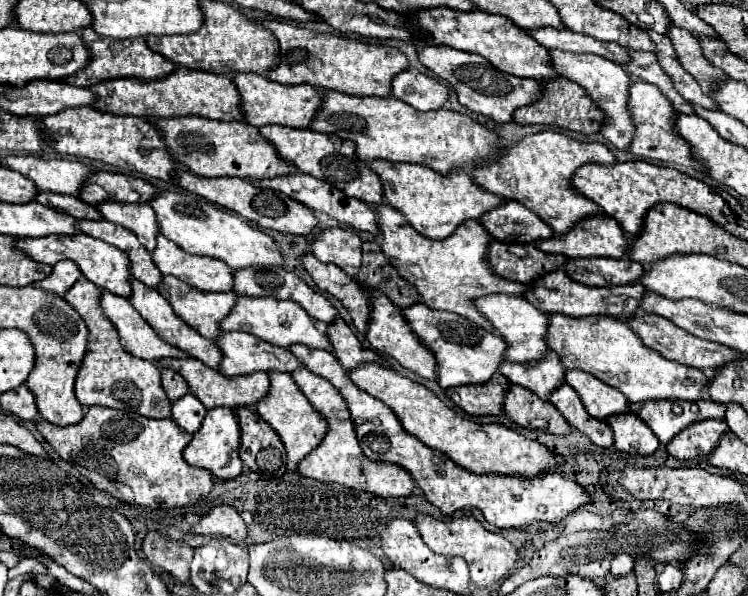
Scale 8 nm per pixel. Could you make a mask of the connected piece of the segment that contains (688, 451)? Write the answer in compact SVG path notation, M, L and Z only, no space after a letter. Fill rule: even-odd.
M705 420L695 422L693 426L687 426L665 446L667 454L671 454L677 460L695 460L705 458L709 450L715 448L719 438L729 432L729 426L725 426L725 420Z

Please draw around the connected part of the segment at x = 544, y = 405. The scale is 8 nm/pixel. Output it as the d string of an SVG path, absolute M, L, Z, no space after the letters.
M509 384L507 388L503 412L523 428L537 428L551 434L567 434L571 430L569 422L555 406L551 406L551 402L541 400L535 392L517 384Z

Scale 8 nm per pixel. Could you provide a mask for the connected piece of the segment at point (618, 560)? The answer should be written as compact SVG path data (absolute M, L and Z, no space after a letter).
M615 554L611 560L611 574L613 576L625 576L635 570L635 560L629 554Z

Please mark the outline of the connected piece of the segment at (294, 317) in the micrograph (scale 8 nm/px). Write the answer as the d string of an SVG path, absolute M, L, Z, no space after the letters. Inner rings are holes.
M237 296L235 306L231 308L231 312L219 322L221 330L241 330L241 332L249 332L269 344L275 346L283 346L289 348L293 344L305 344L309 348L325 348L331 352L329 340L325 334L321 334L313 320L307 316L307 312L297 306L297 302L293 300L277 300L277 298L257 298L257 296Z

